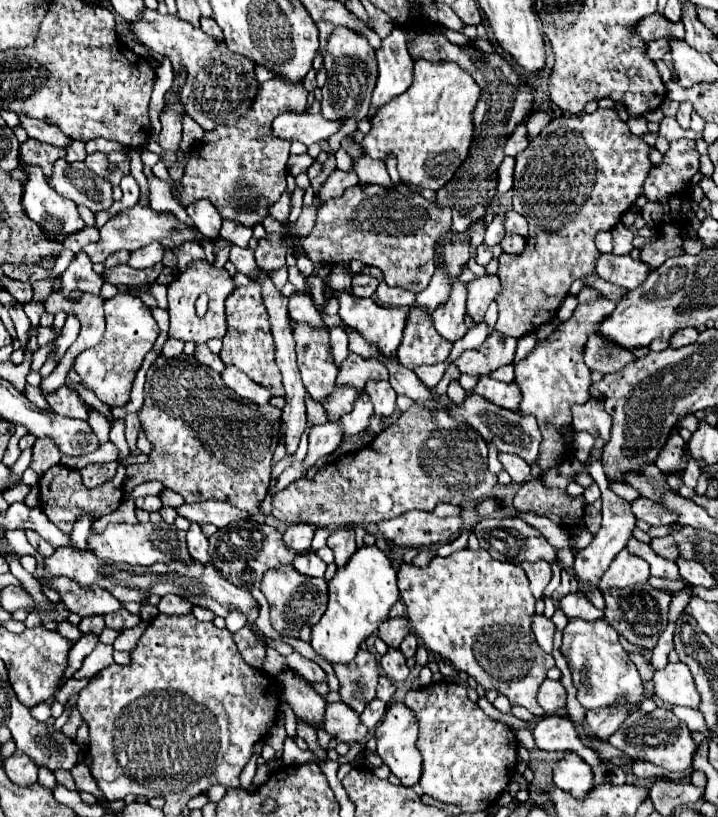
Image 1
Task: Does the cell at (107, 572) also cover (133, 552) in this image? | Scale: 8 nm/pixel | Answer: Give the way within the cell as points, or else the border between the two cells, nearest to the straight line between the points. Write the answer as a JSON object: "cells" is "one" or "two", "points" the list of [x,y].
{"cells":"two","points":[[85,549],[85,551],[92,552],[97,559],[109,560],[113,563],[123,562],[132,566],[151,566],[157,563],[169,564],[172,562]]}

